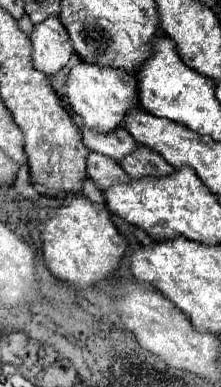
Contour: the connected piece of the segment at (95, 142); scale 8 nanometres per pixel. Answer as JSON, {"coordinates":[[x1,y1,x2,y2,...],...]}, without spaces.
{"coordinates":[[80,128,82,132,82,140,86,144,88,150,92,152,98,152,98,154,104,154,112,160,116,160,120,164,122,158,126,158,128,154,132,154,138,146,138,142,122,128,122,130,116,130,114,134,108,134,108,136,102,136,102,134,96,134,92,132,90,128]]}

